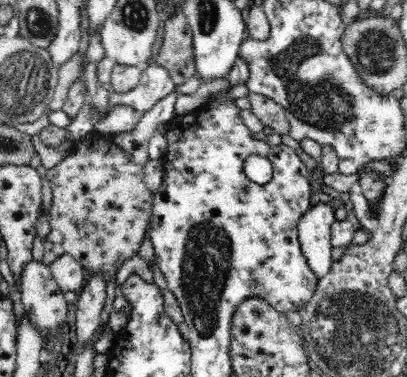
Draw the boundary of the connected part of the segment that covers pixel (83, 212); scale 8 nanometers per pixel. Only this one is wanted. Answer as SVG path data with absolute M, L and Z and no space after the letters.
M94 131L92 134L81 138L76 142L70 153L57 163L51 169L47 170L46 177L50 180L50 187L52 189L52 202L50 208L48 209L50 213L50 232L43 237L43 246L44 246L44 257L43 262L46 266L50 266L57 257L64 255L72 255L89 273L101 273L103 278L108 282L112 277L117 275L117 271L120 270L120 267L128 260L131 259L132 255L139 251L140 243L148 231L148 227L151 227L151 217L152 217L152 208L153 208L153 193L150 192L146 186L144 186L144 181L142 177L144 173L142 172L143 167L140 164L136 164L130 160L130 156L126 156L114 142L110 139L110 135L101 135L97 131Z

